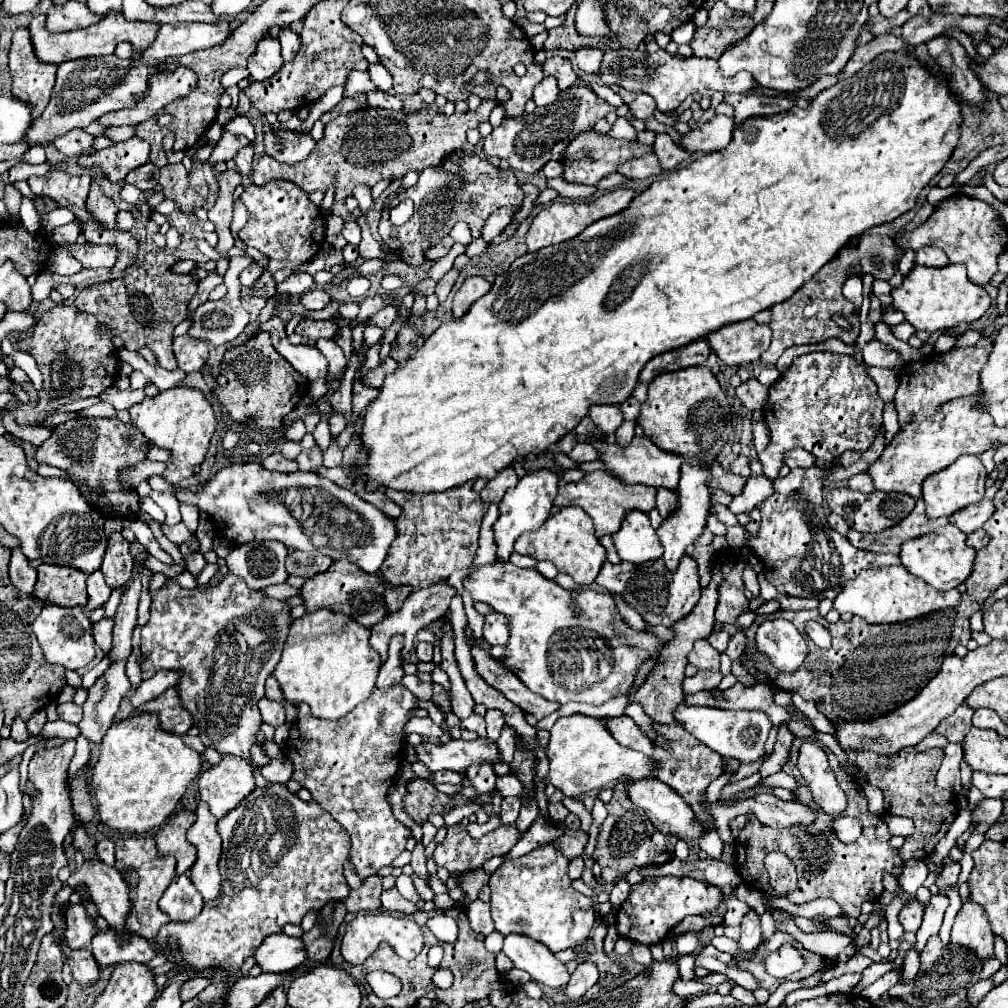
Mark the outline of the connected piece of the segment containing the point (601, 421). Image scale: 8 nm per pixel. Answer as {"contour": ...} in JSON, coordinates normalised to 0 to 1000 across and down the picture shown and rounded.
{"contour":[[[590,402],[586,404],[584,414],[590,418],[594,426],[600,428],[600,432],[610,430],[610,426],[618,420],[618,410],[614,402]]]}

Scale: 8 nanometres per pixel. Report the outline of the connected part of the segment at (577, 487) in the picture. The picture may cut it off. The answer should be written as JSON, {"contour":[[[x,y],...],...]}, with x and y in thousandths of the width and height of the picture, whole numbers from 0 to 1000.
{"contour":[[[588,467],[572,479],[557,479],[551,501],[555,501],[555,503],[574,501],[588,515],[588,519],[592,523],[592,533],[598,533],[598,531],[608,531],[610,527],[614,527],[614,523],[624,507],[632,505],[632,507],[644,509],[650,503],[650,491],[652,491],[650,483],[634,483],[634,481],[620,483],[618,479],[614,479],[614,475],[606,473],[604,469]]]}

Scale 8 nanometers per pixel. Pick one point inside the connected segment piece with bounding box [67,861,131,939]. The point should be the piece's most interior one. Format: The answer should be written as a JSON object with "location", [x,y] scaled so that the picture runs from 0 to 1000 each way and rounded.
{"location":[109,886]}

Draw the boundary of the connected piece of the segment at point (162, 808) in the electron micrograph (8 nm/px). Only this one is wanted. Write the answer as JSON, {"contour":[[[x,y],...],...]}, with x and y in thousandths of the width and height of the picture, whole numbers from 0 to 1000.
{"contour":[[[132,707],[130,711],[112,717],[102,735],[100,749],[92,767],[92,789],[100,814],[116,824],[142,828],[152,820],[162,818],[174,805],[178,793],[184,789],[186,779],[199,767],[199,749],[182,737],[182,731],[162,725],[156,707]]]}

